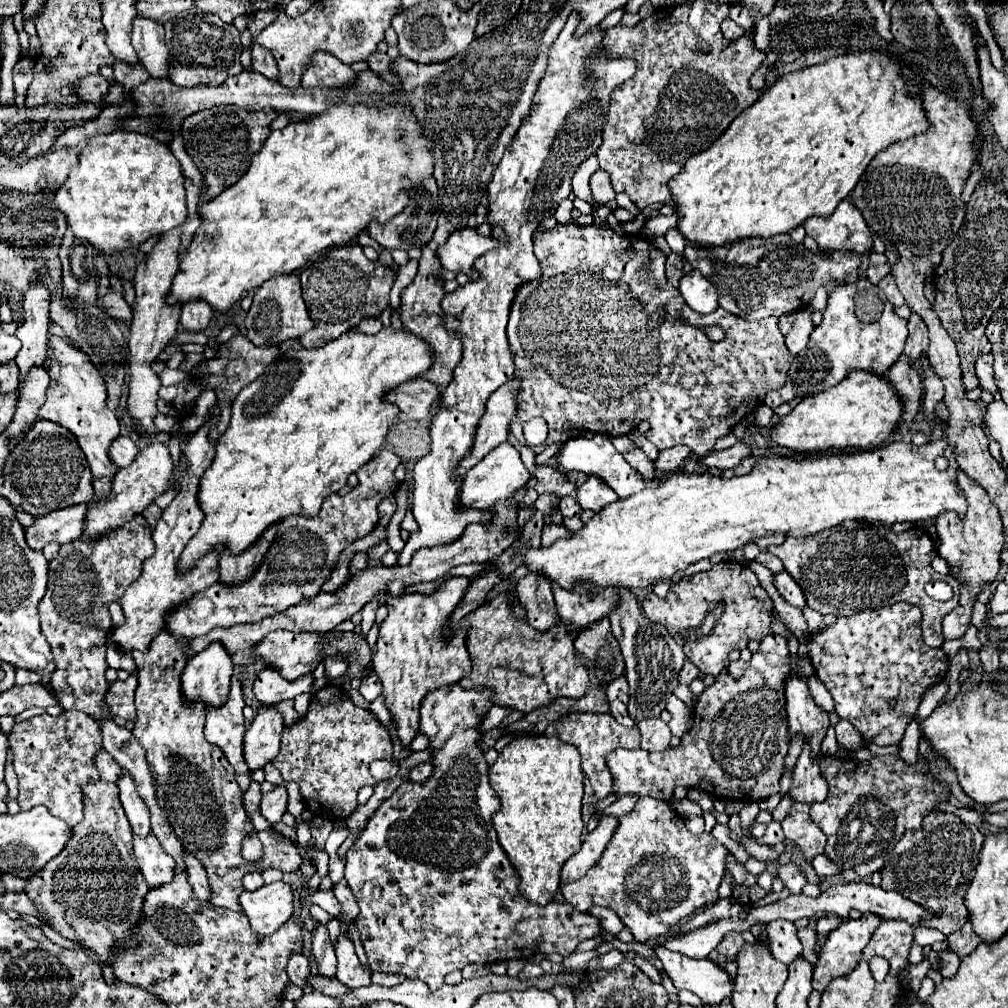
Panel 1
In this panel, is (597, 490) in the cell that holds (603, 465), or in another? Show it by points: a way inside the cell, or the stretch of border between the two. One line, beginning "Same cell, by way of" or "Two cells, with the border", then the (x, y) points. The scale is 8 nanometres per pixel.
Two cells, with the border (588, 476), (593, 474), (601, 477), (620, 498)

